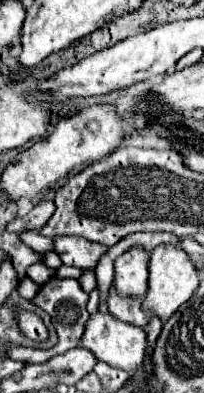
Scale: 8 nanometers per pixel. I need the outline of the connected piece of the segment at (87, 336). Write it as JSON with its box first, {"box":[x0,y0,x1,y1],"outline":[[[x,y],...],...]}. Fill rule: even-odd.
{"box":[82,313,148,373],"outline":[[[96,313],[86,323],[86,331],[84,331],[84,337],[82,337],[82,347],[92,351],[98,361],[108,363],[110,367],[134,373],[146,359],[148,341],[146,341],[146,333],[144,333],[142,327],[126,325],[118,319],[114,319],[110,313]]]}

